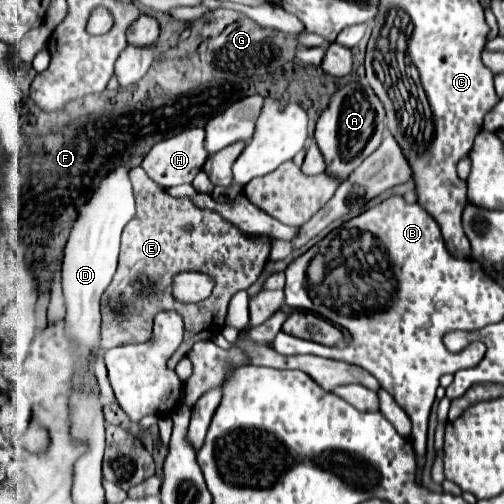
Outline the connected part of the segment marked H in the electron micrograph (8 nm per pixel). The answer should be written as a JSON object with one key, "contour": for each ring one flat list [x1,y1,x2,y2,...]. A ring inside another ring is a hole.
{"contour":[[188,128,160,144,156,144,148,156,142,162,142,168,146,170,146,174,162,184,164,188,172,188,178,184,190,184,194,180,194,176,202,170,204,162,206,162,208,154,204,152,204,130,202,128]]}

